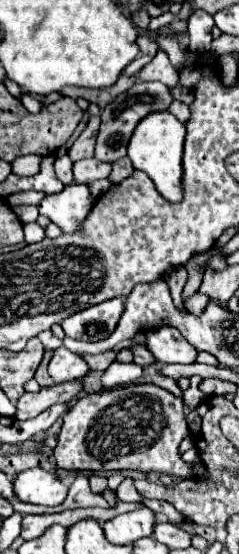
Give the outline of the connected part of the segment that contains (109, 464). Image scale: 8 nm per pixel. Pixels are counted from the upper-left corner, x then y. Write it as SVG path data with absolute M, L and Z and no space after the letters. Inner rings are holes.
M150 383L116 387L106 393L90 393L78 399L64 417L54 449L56 465L74 471L156 471L182 479L194 477L192 465L184 463L178 445L190 433L182 399Z

